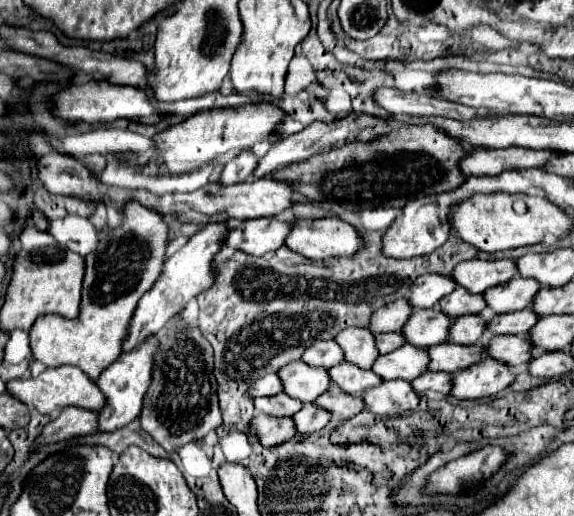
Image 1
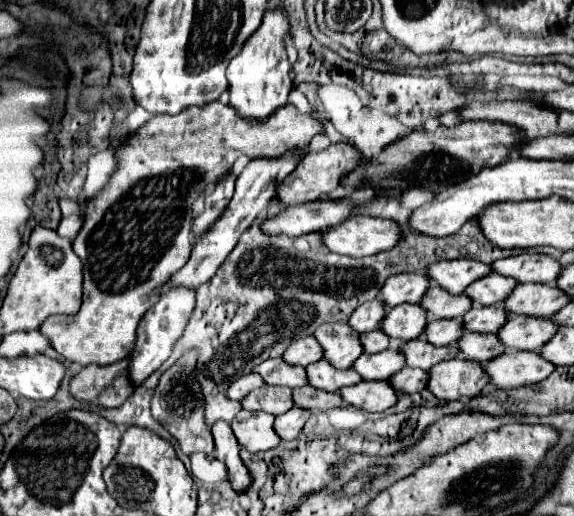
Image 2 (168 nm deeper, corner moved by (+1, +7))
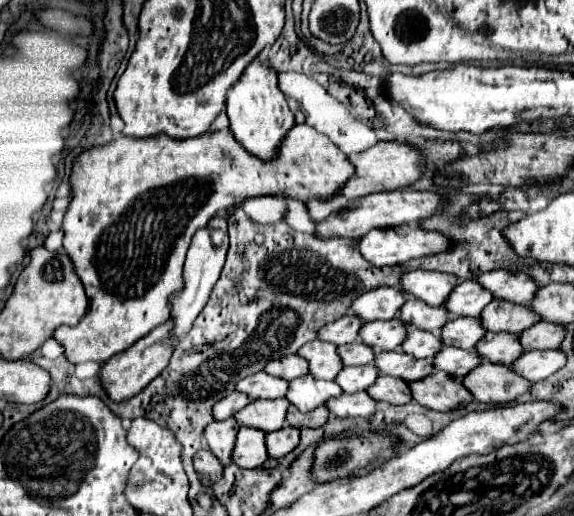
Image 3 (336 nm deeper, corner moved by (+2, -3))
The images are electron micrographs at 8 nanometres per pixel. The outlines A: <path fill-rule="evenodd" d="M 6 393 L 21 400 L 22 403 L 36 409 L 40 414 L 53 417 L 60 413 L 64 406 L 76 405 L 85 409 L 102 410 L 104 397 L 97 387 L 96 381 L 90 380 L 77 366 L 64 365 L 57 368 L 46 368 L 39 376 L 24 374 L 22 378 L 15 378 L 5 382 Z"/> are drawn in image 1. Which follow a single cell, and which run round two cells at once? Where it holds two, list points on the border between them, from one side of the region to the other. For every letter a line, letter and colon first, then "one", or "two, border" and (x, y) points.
A: one

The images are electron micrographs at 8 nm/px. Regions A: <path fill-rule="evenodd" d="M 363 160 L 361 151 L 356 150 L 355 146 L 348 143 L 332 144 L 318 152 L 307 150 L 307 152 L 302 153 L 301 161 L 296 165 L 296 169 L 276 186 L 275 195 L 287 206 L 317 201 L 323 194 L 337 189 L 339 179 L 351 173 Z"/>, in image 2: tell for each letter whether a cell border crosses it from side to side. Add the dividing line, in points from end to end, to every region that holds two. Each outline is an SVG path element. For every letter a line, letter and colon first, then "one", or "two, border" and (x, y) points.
A: one

